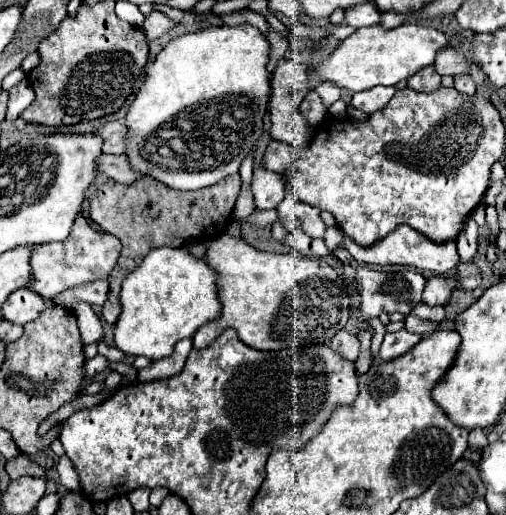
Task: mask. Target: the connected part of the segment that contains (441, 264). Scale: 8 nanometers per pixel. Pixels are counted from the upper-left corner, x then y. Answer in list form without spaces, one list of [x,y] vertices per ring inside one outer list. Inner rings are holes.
[[[401,225],[399,229],[389,233],[383,241],[377,241],[369,249],[363,249],[363,247],[355,245],[355,241],[351,241],[347,235],[341,233],[337,226],[327,226],[323,241],[325,241],[325,245],[332,253],[338,248],[347,249],[353,255],[355,261],[371,263],[371,265],[407,265],[407,267],[413,267],[413,269],[437,271],[437,275],[445,275],[451,269],[455,269],[457,263],[459,263],[459,253],[457,253],[455,241],[443,241],[443,243],[427,241],[427,237],[423,237],[415,229],[409,229],[407,225]]]

